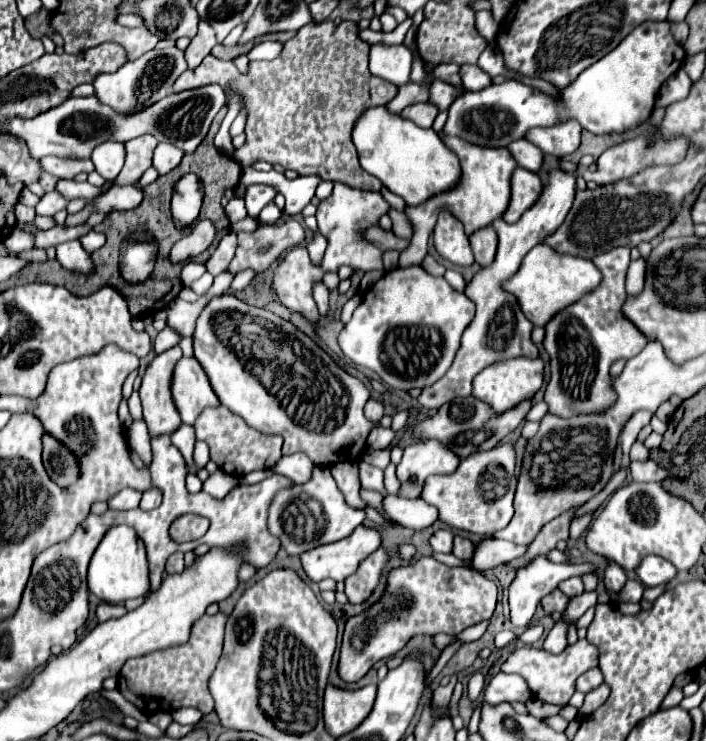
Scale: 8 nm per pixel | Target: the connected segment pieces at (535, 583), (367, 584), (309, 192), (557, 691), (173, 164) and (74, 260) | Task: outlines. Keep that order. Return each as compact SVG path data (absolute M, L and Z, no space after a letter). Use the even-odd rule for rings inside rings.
M539 554L535 556L533 560L529 560L525 566L517 568L517 574L509 586L509 606L511 606L511 624L517 626L517 628L527 628L529 622L531 622L537 604L539 600L549 594L551 590L557 588L559 582L571 578L571 576L581 576L581 574L587 574L587 572L593 572L593 566L591 563L582 564L553 564L547 554Z
M379 548L357 568L353 576L345 580L345 594L349 596L351 604L361 604L373 594L373 590L379 586L381 572L387 562L389 562L389 554L385 552L385 548Z
M243 168L241 184L253 186L253 184L269 184L279 194L285 196L285 212L287 214L299 214L315 196L315 188L319 186L321 176L297 176L295 180L289 180L285 174L279 174L275 170L271 172L257 172L255 168Z
M579 640L577 644L567 646L561 654L549 654L545 650L535 650L535 648L519 648L507 658L501 670L523 676L535 698L549 704L565 706L575 692L575 680L589 668L597 668L597 666L599 666L599 650L587 640Z
M159 144L155 148L153 168L159 172L159 176L165 176L179 166L181 158L183 158L183 152L179 148L173 148L173 144Z
M71 240L65 244L57 246L57 260L63 264L63 268L75 270L75 272L83 272L89 274L93 270L91 266L91 258L89 254L83 250L79 240Z

